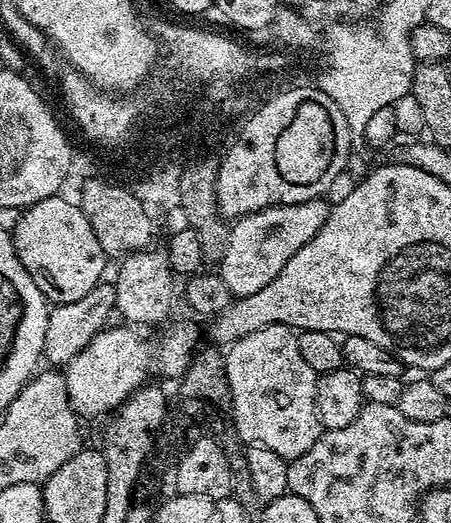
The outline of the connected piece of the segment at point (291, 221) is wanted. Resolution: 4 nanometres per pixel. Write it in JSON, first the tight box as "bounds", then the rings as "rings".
{"bounds":[219,198,331,297],"rings":[[[325,198],[299,202],[298,204],[280,204],[238,216],[232,221],[227,238],[227,250],[219,263],[219,275],[227,282],[230,297],[250,296],[263,290],[283,266],[298,250],[307,246],[319,234],[323,222],[327,222],[331,211],[330,201]]]}

